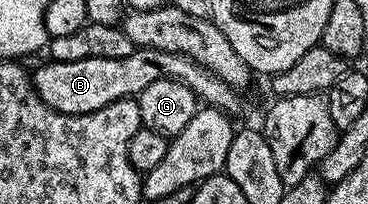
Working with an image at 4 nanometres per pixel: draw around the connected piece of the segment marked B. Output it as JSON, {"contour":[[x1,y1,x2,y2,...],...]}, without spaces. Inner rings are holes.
{"contour":[[136,48,133,55,125,55,125,59,77,59,76,61,51,59,48,62,48,65,41,66,37,71,34,70,33,87,45,104,53,107,53,111,65,115,85,115,93,111,101,111,101,107,109,107,109,103,117,103,126,97,138,98,139,93,145,91,145,87,149,87,149,83,157,83,157,79,165,79,166,77,185,83,185,87,189,87,189,91,193,91,204,106,220,109,221,112,228,115,235,115,239,109,240,94,236,90,230,89,224,81,217,79,217,75,213,75,193,59,169,51]]}

